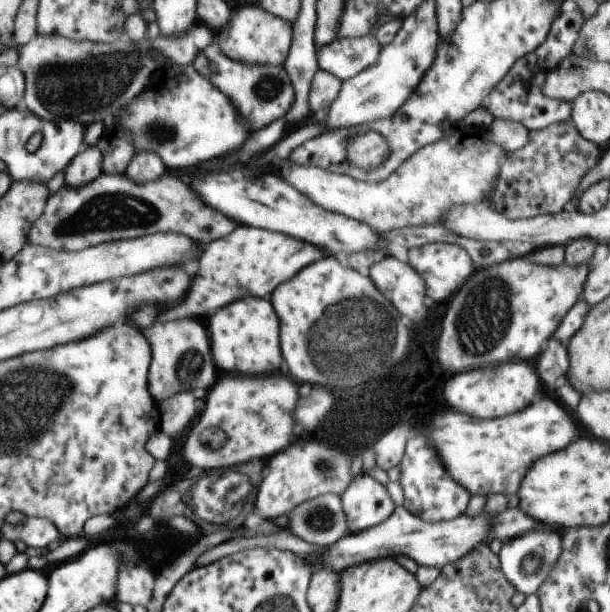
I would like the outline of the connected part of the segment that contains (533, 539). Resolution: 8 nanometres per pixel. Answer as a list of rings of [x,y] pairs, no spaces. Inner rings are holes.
[[[539,529],[503,541],[498,558],[505,577],[513,584],[516,591],[523,595],[536,594],[539,586],[549,577],[550,569],[561,557],[561,532],[557,530]]]

